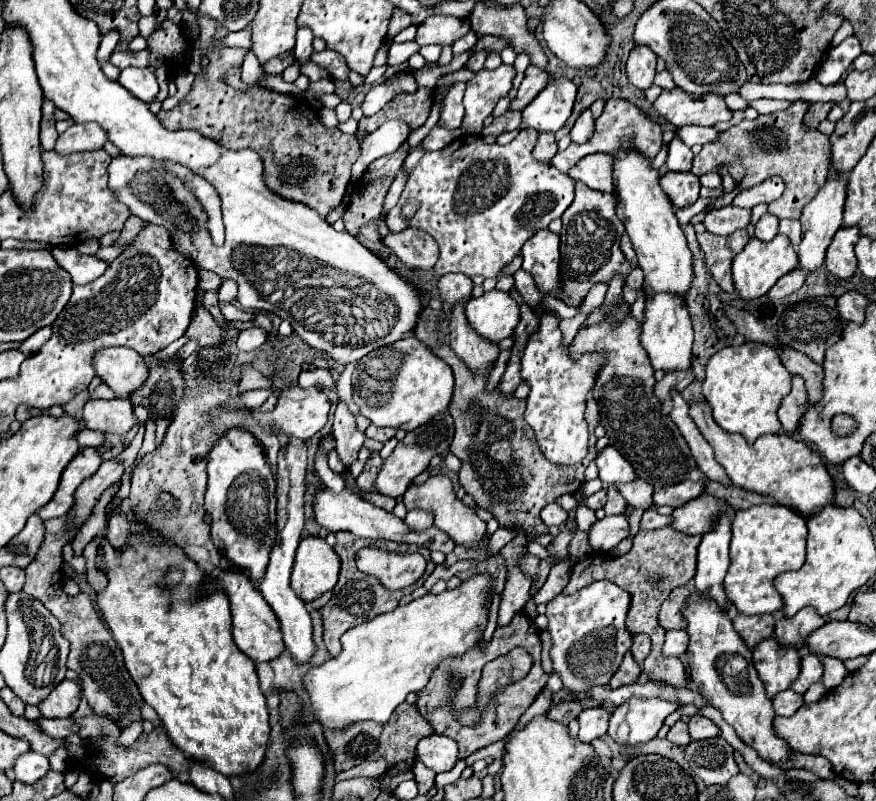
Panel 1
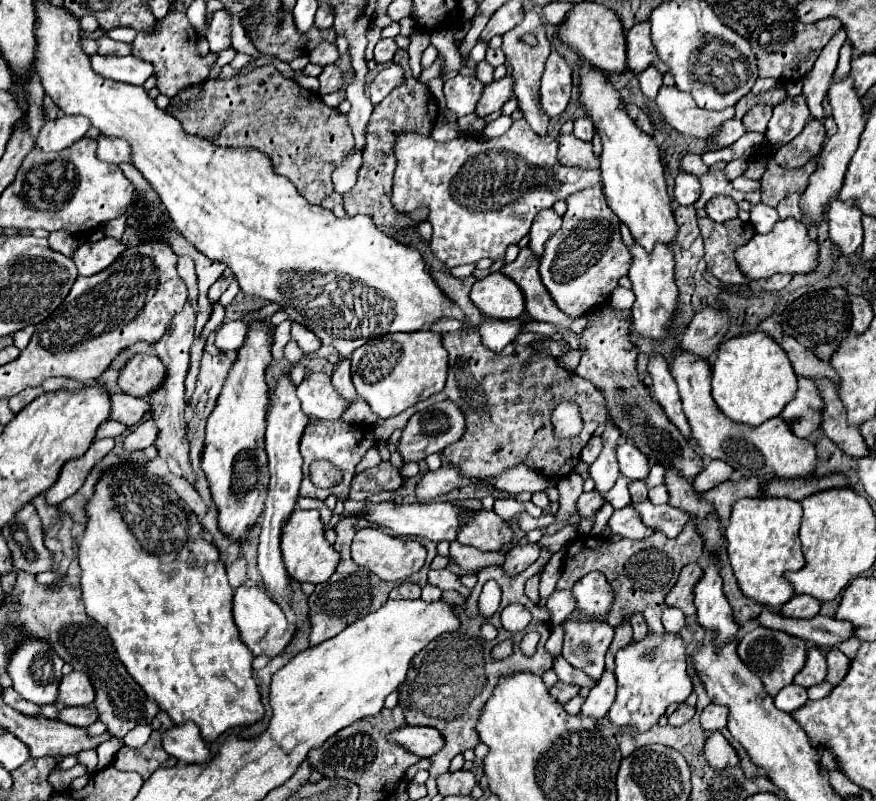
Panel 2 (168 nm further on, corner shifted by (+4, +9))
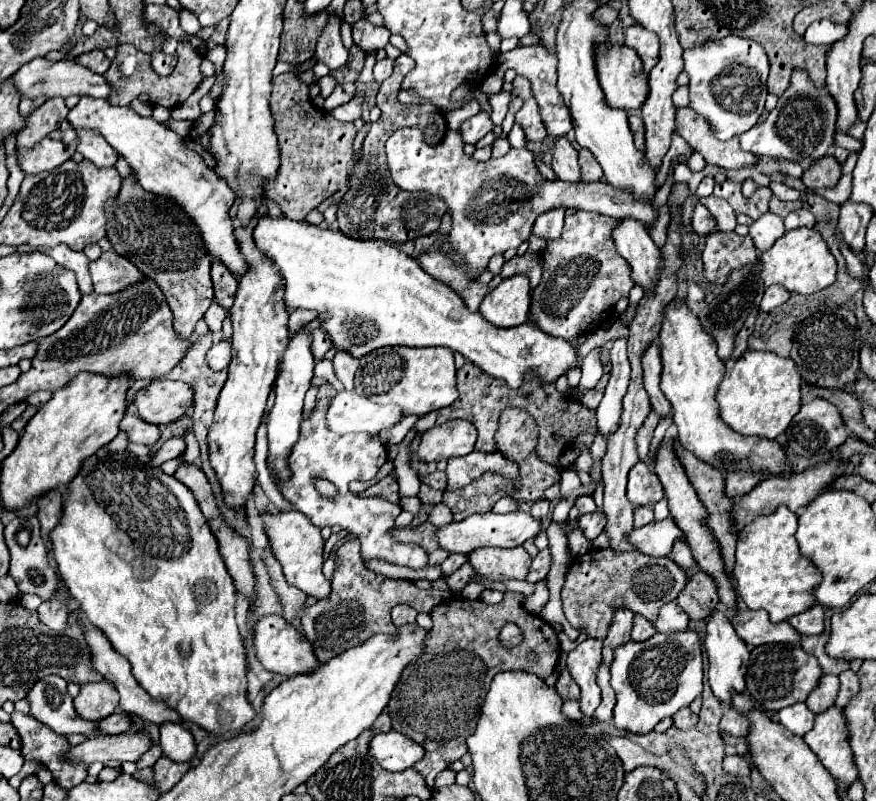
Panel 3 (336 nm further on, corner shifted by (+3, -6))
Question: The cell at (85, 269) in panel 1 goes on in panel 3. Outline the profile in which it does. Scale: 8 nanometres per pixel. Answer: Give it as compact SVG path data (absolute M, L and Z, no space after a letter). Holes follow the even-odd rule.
M113 249L103 253L97 261L91 261L89 273L93 277L95 293L115 293L125 289L129 283L141 281L143 277L131 261L117 255Z

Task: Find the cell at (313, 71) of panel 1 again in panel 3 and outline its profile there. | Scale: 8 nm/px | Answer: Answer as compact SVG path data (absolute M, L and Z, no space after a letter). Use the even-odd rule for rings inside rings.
M329 17L329 23L325 25L325 31L321 33L321 39L317 41L317 53L315 53L319 63L325 63L331 71L341 69L349 57L341 43L339 35L339 19Z

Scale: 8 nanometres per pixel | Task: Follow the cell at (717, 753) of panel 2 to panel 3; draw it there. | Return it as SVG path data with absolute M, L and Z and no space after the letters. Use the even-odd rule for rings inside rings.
M725 755L723 771L729 773L729 775L743 777L743 775L749 775L749 763L741 755Z

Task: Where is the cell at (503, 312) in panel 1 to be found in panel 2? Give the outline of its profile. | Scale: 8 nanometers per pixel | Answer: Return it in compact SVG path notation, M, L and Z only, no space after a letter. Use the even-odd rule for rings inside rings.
M492 272L484 280L478 280L470 292L470 298L488 318L510 320L524 312L524 294L520 286L502 272Z

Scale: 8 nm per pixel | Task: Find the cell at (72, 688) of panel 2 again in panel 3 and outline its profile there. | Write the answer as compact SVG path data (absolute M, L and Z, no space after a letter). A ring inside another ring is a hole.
M85 683L73 705L81 719L97 721L109 717L109 713L117 709L119 695L111 683Z

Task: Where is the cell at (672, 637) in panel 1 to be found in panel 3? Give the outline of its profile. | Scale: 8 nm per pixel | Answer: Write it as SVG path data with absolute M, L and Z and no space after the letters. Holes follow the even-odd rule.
M673 601L673 603L667 603L667 605L659 611L659 619L657 619L655 627L657 627L659 633L669 635L669 633L675 633L675 631L685 631L685 629L687 629L687 623L689 623L687 615L685 615L685 613L677 607L677 603Z

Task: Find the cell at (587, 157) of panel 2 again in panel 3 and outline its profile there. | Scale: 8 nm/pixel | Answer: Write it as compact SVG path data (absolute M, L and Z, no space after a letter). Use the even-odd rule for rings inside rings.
M559 137L555 141L551 167L557 179L561 181L579 181L581 179L581 165L577 161L577 151L565 137Z

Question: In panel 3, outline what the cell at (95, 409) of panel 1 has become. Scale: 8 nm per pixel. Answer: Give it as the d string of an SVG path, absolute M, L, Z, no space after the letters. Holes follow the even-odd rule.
M125 413L125 417L121 419L121 425L119 425L119 431L127 433L129 441L133 443L143 443L143 445L153 445L157 439L159 439L159 429L157 425L151 425L135 415L129 415Z

